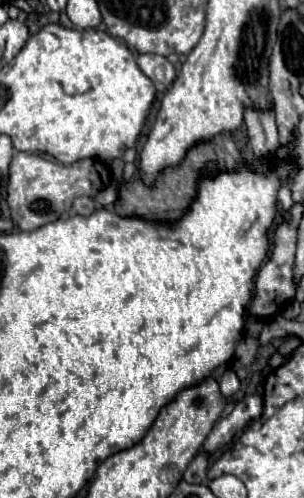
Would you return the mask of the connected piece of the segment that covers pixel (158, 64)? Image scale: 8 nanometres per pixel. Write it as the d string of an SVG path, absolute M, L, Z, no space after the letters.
M139 54L139 56L137 56L139 68L141 68L143 74L149 76L153 82L159 82L159 80L155 80L155 70L157 70L157 68L163 68L165 62L167 62L167 58L165 58L165 56L157 56L157 54Z

